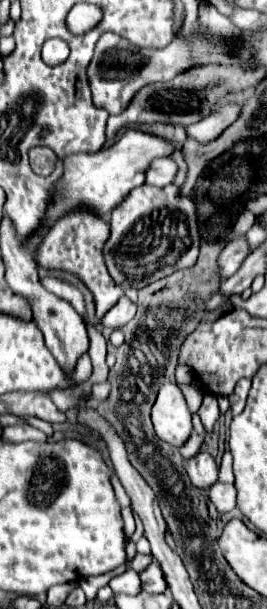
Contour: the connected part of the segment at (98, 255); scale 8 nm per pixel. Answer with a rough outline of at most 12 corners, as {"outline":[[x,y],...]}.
{"outline":[[87,208],[43,236],[39,266],[73,272],[103,316],[123,296],[105,268],[107,220]]}

